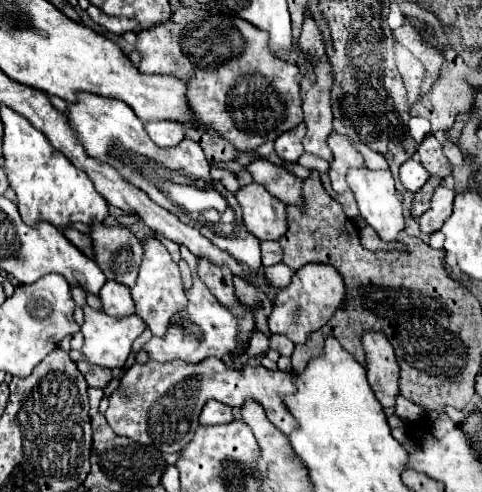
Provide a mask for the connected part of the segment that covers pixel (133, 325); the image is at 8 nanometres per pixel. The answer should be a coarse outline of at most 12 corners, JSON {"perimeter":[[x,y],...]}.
{"perimeter":[[84,308],[84,360],[126,364],[146,330],[140,316],[110,318]]}

